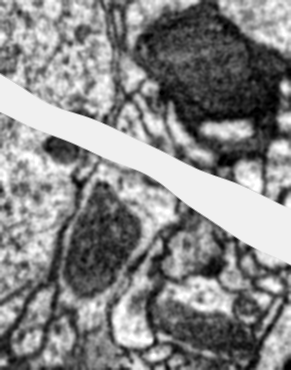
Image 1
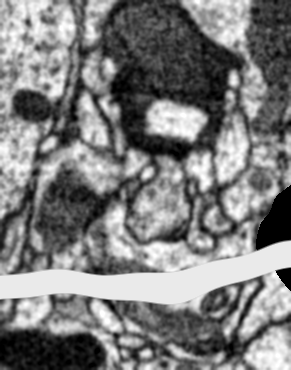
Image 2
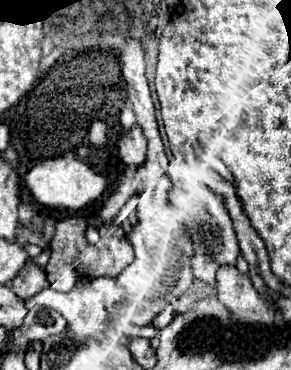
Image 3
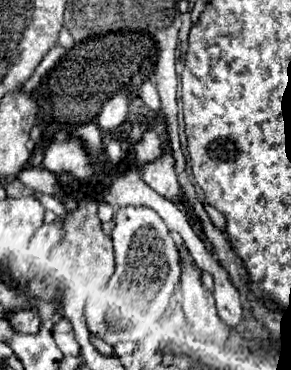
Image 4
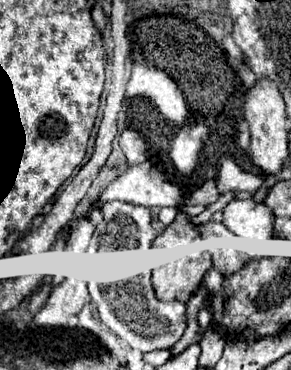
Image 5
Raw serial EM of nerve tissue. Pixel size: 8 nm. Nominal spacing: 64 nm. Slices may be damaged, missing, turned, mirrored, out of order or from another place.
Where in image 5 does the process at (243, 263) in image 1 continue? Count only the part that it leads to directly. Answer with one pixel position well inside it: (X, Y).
(226, 258)

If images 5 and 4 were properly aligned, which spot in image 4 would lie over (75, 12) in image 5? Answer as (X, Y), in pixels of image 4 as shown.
(218, 28)

